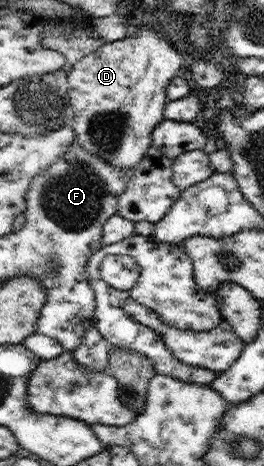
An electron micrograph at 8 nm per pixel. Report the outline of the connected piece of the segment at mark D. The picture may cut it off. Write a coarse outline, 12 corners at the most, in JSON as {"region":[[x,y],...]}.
{"region":[[160,30],[69,64],[75,141],[134,169],[182,56]]}

